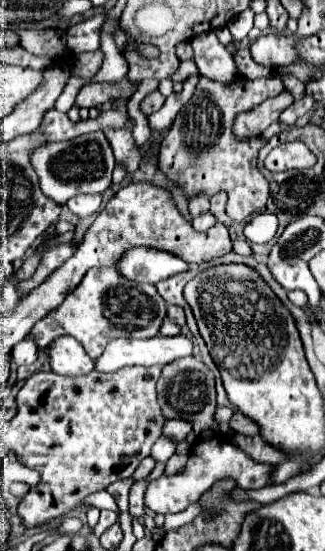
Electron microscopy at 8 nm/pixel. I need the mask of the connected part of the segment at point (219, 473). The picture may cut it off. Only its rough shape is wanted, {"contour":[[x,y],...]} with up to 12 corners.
{"contour":[[224,438],[194,442],[186,468],[150,480],[144,504],[174,514],[214,482],[234,478],[244,490],[270,484],[256,464]]}

